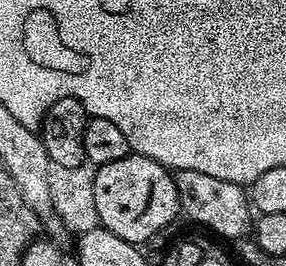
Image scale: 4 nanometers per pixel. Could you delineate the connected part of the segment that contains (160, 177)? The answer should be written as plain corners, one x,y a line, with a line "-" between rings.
130,153
119,161
97,167
94,173
94,197
97,222
123,241
145,245
181,211
174,172
151,157

